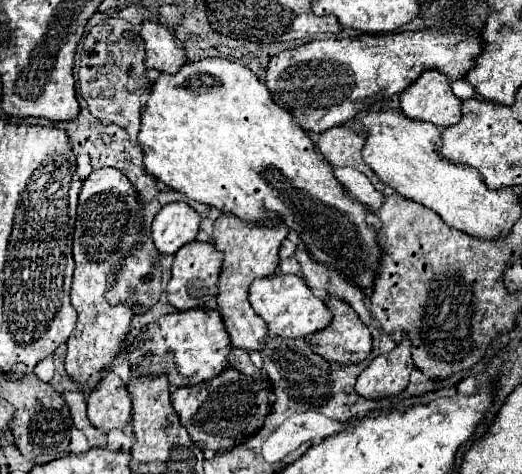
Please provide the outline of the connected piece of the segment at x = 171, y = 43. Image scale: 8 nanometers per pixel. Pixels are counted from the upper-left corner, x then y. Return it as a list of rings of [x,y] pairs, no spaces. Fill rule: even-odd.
[[[144,22],[140,36],[146,42],[146,66],[158,72],[176,74],[182,64],[186,64],[186,50],[182,42],[168,28]]]

